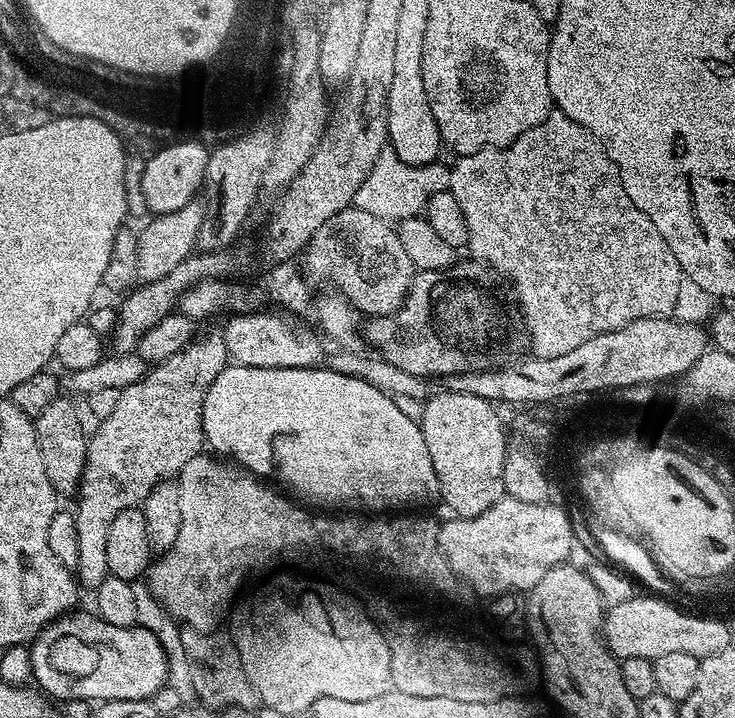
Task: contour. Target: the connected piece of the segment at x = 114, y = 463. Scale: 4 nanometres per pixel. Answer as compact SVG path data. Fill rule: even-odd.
M219 331L212 332L209 336L197 335L182 351L160 363L153 363L140 381L121 388L118 406L114 406L114 411L95 425L96 433L92 432L88 436L86 466L82 470L78 499L75 501L77 509L74 512L78 526L78 562L74 572L83 587L85 584L88 590L94 590L109 576L106 566L106 534L110 534L114 518L122 510L143 505L144 499L158 482L179 477L182 466L186 466L190 458L205 451L206 394L214 378L218 378L218 374L222 374L222 370L229 367L229 364L226 342Z

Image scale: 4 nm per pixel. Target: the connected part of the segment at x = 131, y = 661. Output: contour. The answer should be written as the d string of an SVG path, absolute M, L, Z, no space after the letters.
M80 611L51 620L30 645L32 675L49 697L57 696L60 702L146 700L164 687L167 656L150 630L110 626L91 611Z

